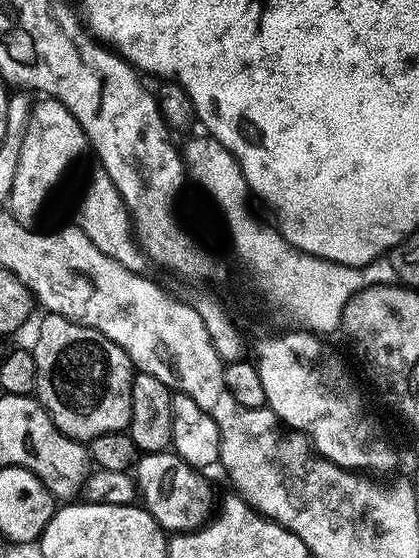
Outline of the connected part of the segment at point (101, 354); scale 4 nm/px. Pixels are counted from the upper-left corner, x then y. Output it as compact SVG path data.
M42 315L41 325L37 328L37 341L31 344L37 371L36 399L41 401L42 408L48 412L55 426L73 440L88 442L99 438L99 434L123 432L129 427L131 418L131 386L135 369L127 354L111 338L77 324L62 316Z

